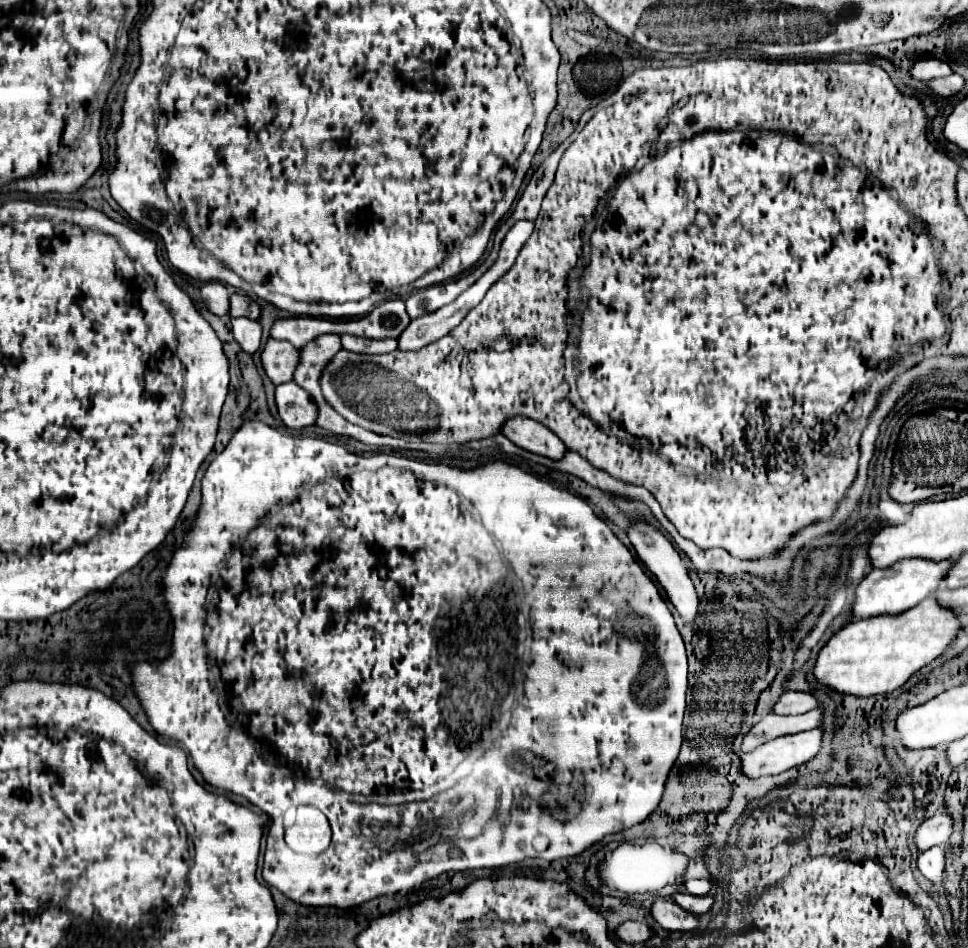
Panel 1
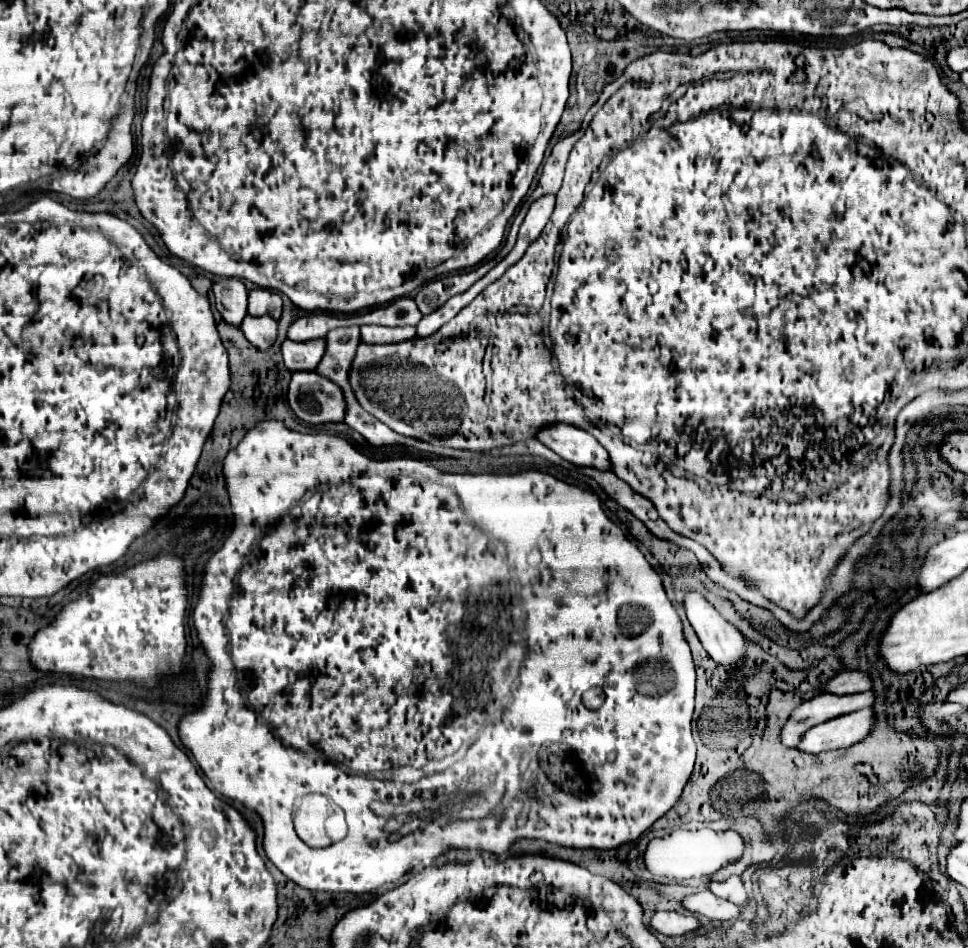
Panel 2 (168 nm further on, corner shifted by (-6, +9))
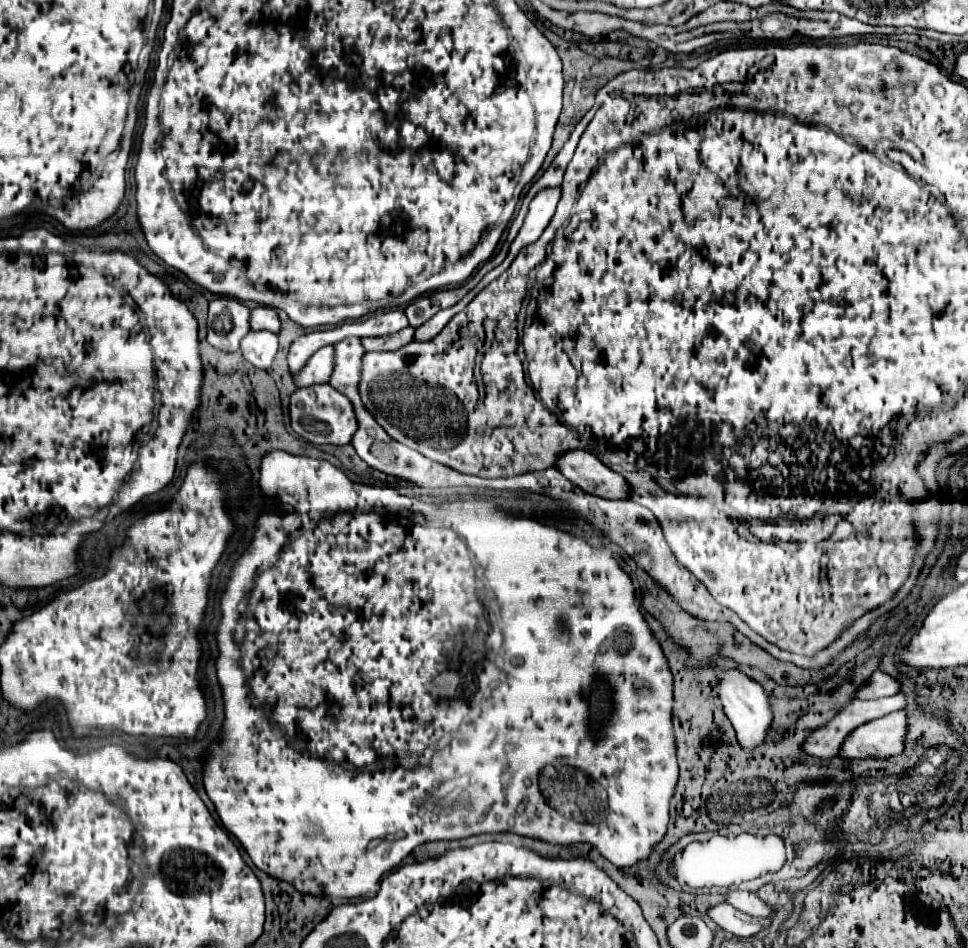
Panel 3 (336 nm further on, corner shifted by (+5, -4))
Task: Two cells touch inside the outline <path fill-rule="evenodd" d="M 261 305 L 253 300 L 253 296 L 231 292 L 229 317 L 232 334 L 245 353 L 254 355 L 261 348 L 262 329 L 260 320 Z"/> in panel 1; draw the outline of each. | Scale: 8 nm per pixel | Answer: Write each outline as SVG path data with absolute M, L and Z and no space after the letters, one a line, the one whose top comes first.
M237 291L231 292L229 309L230 319L245 317L248 318L249 321L258 321L260 320L261 314L261 305L253 300L253 296Z
M232 318L232 334L245 353L254 355L261 348L262 329L259 321L249 321L248 318Z

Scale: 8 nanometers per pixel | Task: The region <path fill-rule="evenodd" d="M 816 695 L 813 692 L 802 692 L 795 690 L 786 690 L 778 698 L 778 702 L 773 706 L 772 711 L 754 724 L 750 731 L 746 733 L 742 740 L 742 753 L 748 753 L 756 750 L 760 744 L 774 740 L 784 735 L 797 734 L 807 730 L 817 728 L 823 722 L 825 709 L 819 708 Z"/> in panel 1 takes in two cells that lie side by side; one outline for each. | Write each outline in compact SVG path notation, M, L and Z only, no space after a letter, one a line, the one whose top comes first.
M786 690L773 706L773 713L782 715L801 714L818 708L816 695L813 692Z
M816 708L801 714L782 715L770 711L758 720L742 740L742 753L756 750L760 744L784 735L797 734L817 728L823 722L824 708Z

